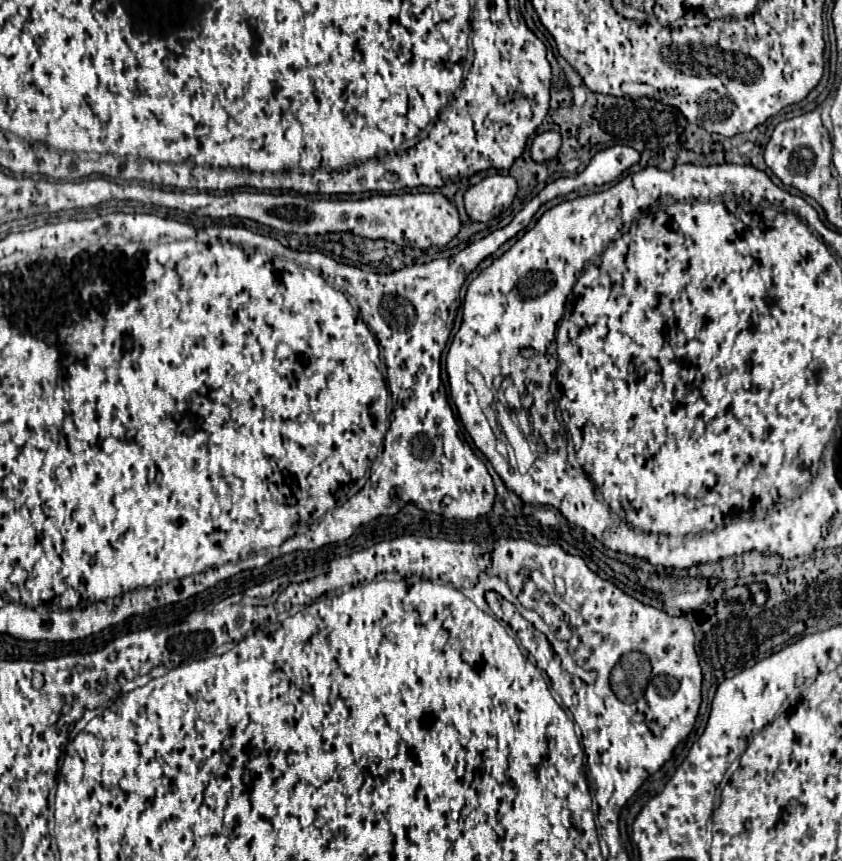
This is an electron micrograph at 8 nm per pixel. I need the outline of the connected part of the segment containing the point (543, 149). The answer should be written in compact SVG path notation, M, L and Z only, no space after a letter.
M542 132L532 140L530 152L534 162L552 160L560 150L560 134L558 132Z

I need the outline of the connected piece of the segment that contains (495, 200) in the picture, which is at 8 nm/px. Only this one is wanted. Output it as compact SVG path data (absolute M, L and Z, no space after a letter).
M486 176L472 188L468 188L464 196L466 212L474 222L488 222L506 210L516 196L516 180L512 176Z

